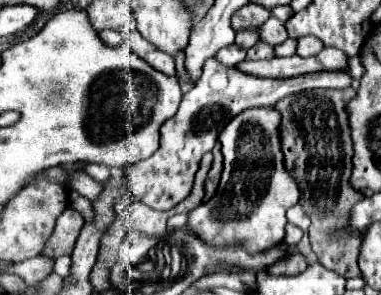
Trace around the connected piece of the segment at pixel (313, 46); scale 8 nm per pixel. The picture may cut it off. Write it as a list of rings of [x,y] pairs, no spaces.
[[[301,37],[297,39],[297,55],[309,57],[313,53],[319,53],[323,49],[323,43],[317,41],[315,37]]]

